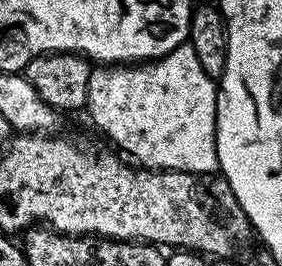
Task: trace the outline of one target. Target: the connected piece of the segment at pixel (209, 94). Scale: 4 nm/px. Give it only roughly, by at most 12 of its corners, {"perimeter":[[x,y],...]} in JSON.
{"perimeter":[[186,43],[94,68],[98,131],[144,168],[216,174],[218,82]]}

